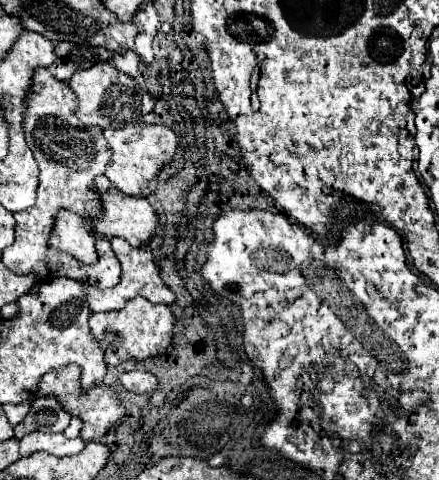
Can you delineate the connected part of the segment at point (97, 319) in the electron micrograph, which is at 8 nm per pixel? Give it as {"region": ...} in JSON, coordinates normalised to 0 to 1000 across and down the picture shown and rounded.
{"region":[[[308,619],[289,627],[289,635],[267,648],[212,652],[203,665],[207,694],[226,710],[230,727],[239,731],[244,760],[271,760],[289,748],[326,752],[349,740],[371,740],[394,702],[394,673],[399,673],[399,660],[385,635],[349,635],[326,619]]]}

